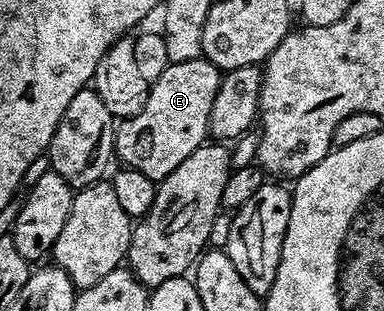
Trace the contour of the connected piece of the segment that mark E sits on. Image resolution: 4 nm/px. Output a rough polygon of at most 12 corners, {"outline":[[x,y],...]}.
{"outline":[[169,64],[115,159],[166,179],[209,139],[221,69]]}

